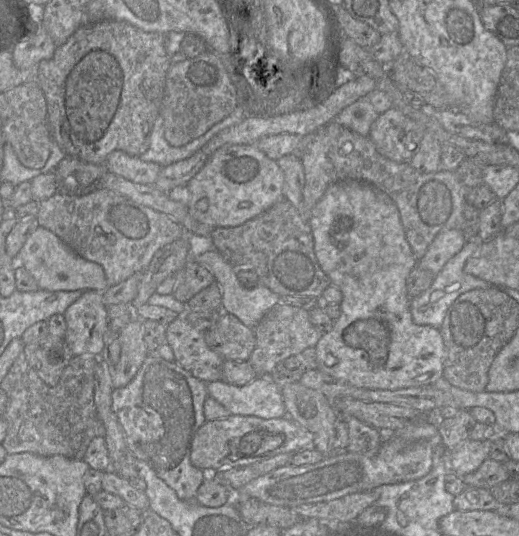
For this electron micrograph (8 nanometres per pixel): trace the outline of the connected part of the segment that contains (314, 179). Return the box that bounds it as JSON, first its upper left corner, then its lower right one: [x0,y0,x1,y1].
[299,120,479,261]

